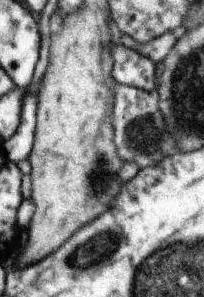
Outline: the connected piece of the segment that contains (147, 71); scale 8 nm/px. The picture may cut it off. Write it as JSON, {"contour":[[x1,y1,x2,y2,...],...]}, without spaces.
{"contour":[[123,43,112,46,112,76,119,85,131,86,146,92,156,89,153,71,155,64]]}

